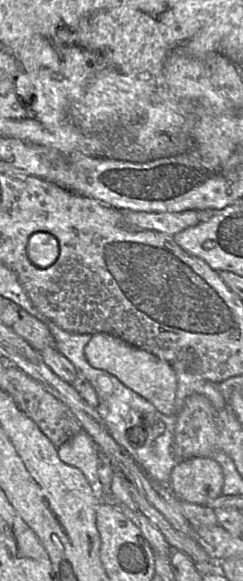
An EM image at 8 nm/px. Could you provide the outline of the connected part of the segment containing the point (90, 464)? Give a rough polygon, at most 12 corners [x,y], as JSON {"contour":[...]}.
{"contour":[[84,430],[61,444],[58,457],[82,471],[94,493],[99,448]]}

